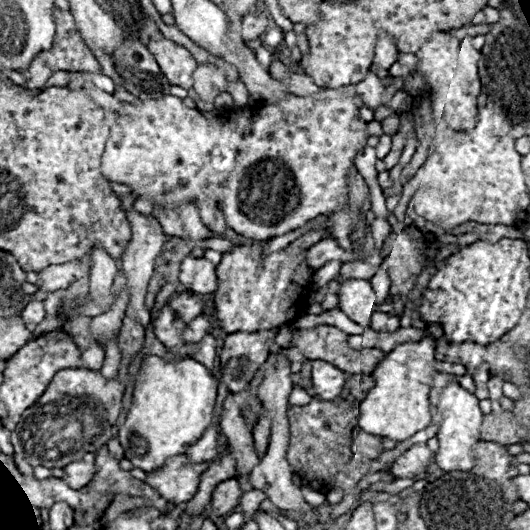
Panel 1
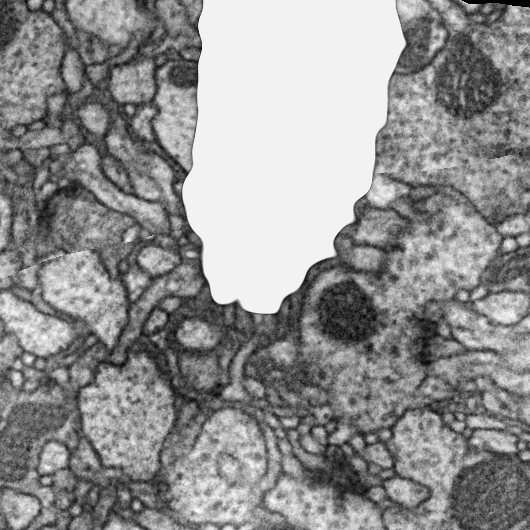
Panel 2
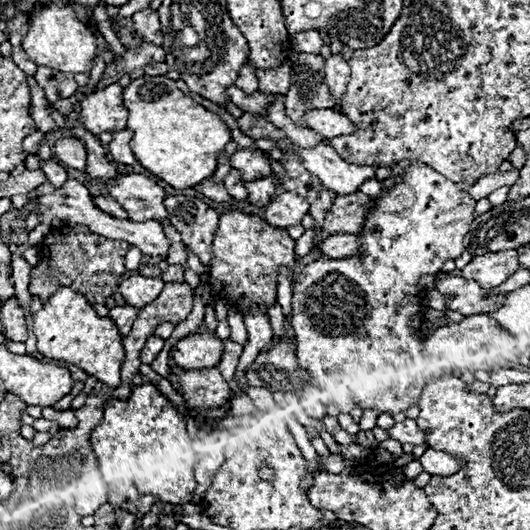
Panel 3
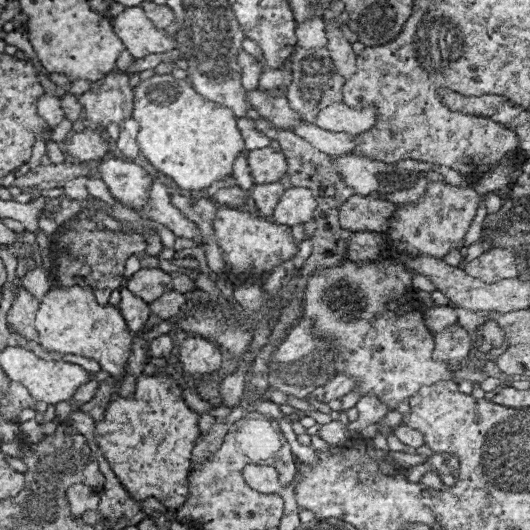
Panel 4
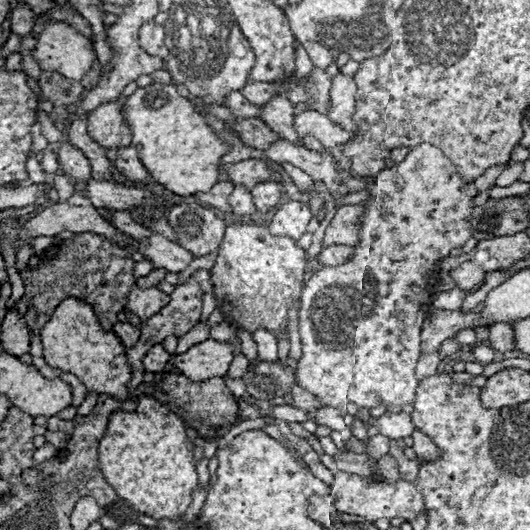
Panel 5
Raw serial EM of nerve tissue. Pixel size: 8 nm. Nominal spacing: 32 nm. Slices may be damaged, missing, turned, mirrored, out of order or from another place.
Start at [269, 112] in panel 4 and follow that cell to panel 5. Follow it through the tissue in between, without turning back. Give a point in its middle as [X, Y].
[236, 102]

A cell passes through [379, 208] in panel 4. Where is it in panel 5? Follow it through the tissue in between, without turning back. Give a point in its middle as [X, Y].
[345, 230]

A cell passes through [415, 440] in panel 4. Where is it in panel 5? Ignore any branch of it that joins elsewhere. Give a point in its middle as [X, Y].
[394, 426]

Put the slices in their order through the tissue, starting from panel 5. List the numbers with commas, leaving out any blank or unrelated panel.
5, 1, 3, 2, 4

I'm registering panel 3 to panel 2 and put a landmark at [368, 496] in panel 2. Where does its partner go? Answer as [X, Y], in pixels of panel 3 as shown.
[407, 474]

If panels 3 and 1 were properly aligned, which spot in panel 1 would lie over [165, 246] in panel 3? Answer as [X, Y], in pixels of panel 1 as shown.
[276, 373]

